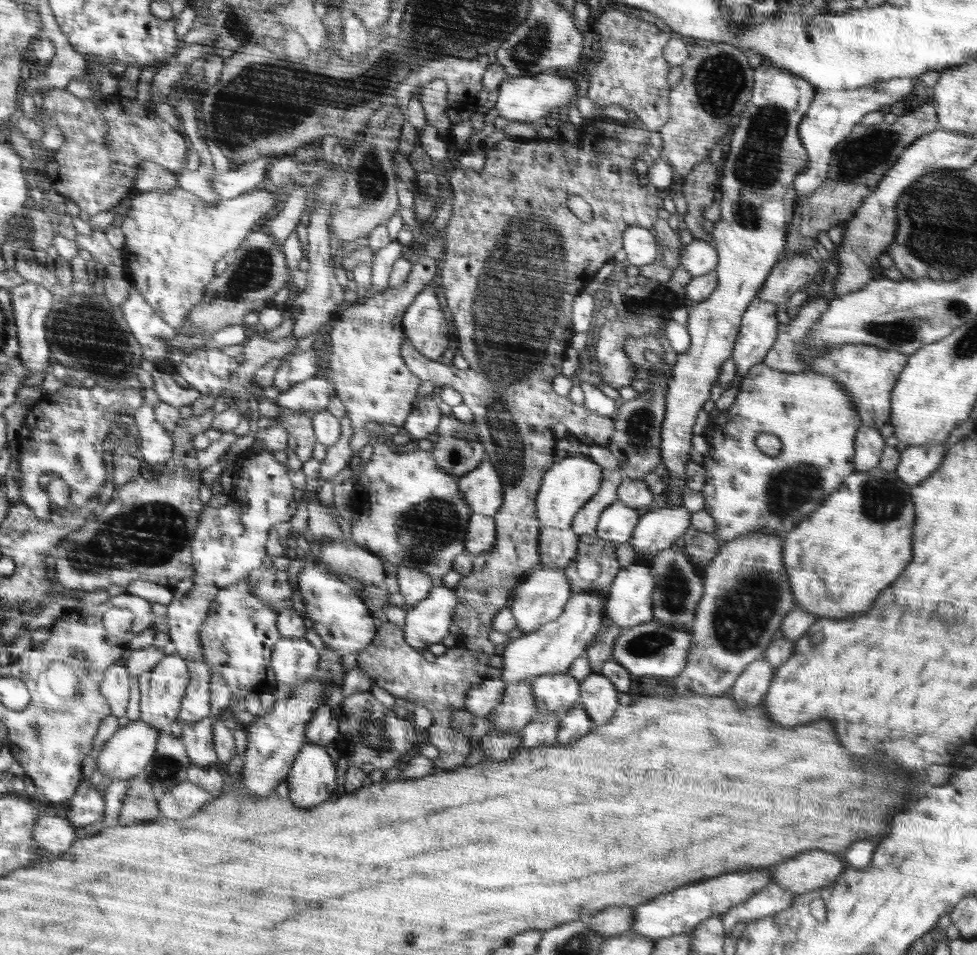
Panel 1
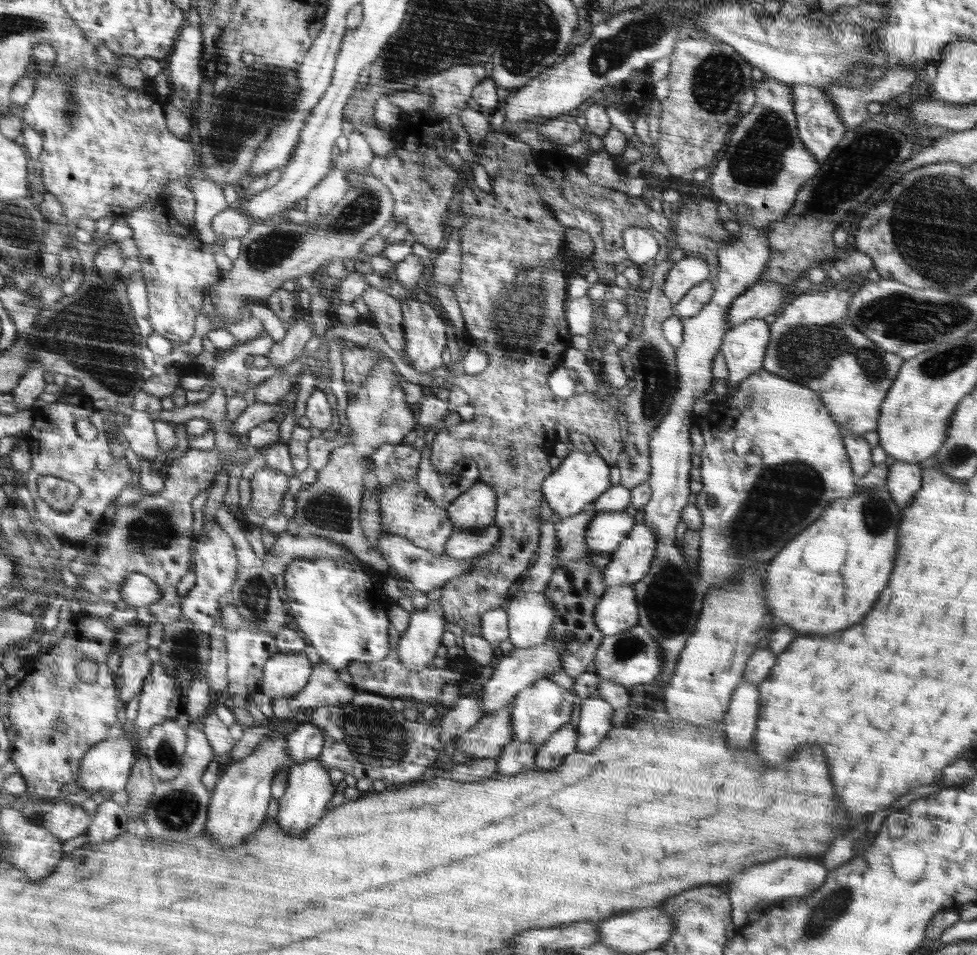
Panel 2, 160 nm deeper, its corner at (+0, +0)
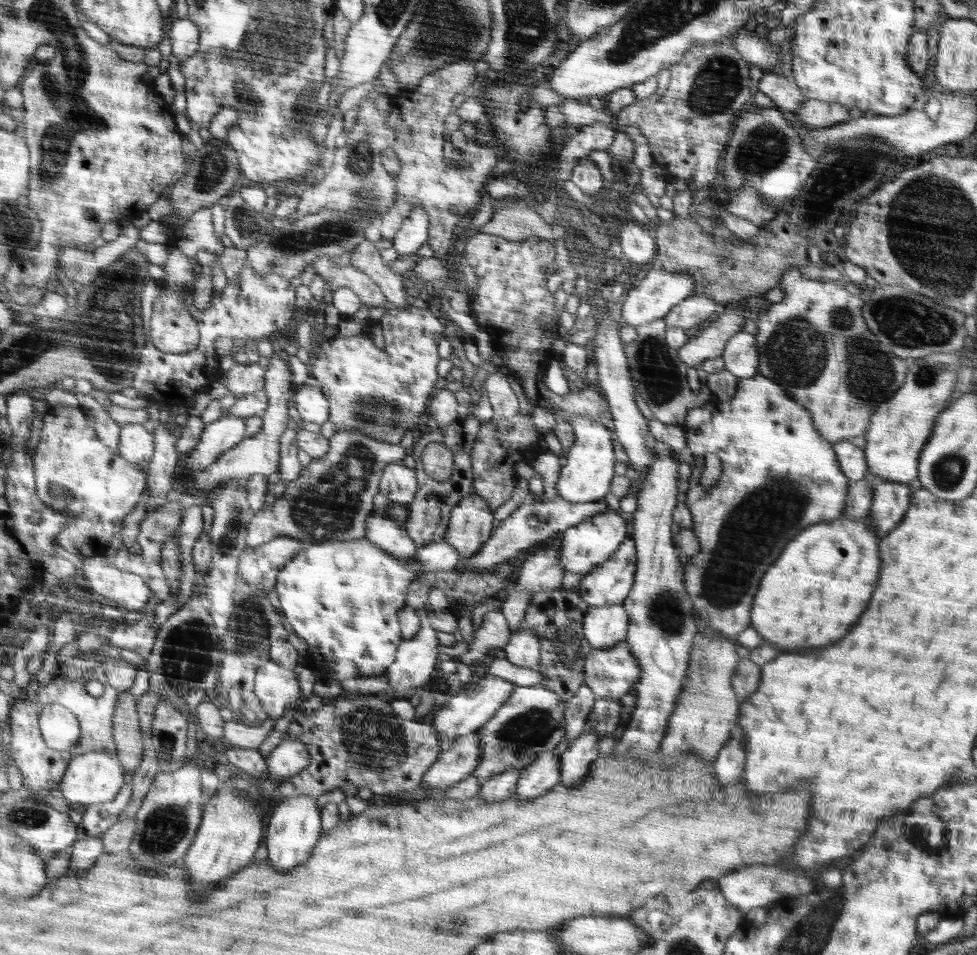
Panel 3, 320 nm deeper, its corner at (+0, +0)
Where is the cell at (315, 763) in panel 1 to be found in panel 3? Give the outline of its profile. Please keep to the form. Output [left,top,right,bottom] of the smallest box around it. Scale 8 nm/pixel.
[266,796,320,874]

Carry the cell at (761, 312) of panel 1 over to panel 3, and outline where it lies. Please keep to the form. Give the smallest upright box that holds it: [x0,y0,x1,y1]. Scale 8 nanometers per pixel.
[721,330,758,378]

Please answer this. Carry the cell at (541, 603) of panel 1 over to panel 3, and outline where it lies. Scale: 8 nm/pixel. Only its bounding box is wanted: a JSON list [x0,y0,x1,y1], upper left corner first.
[503,621,540,669]

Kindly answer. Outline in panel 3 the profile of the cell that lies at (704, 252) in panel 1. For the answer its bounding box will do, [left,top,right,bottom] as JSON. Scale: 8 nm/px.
[621,267,697,329]

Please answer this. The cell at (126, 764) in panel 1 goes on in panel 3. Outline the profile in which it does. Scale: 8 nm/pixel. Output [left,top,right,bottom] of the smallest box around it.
[59,752,125,810]

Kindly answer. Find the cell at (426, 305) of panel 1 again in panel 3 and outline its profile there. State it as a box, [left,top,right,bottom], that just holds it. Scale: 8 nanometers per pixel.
[310,305,446,444]

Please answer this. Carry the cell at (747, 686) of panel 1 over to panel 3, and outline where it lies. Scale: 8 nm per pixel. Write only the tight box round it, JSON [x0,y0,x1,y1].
[714,728,746,784]

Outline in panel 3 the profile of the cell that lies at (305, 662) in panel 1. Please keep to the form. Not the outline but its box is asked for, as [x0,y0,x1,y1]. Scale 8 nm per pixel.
[252,659,300,720]

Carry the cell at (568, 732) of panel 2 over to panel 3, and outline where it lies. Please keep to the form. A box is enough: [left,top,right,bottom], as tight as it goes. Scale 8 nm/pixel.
[515,751,560,800]

